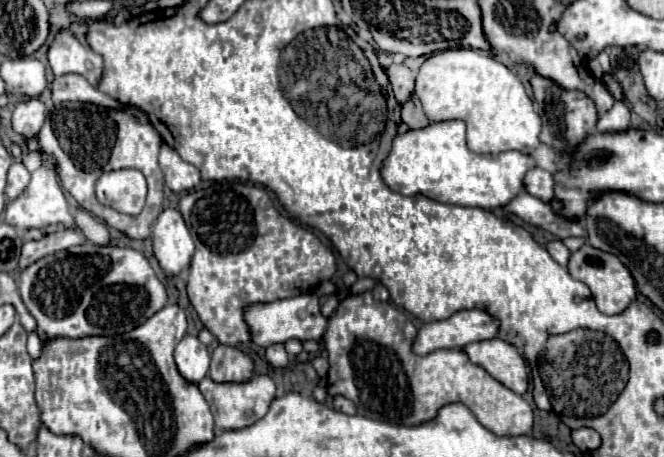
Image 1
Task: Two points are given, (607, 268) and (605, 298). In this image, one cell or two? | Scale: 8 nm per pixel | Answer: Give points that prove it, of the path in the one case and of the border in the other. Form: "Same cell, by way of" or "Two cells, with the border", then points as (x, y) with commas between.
Same cell, by way of (610, 284)

